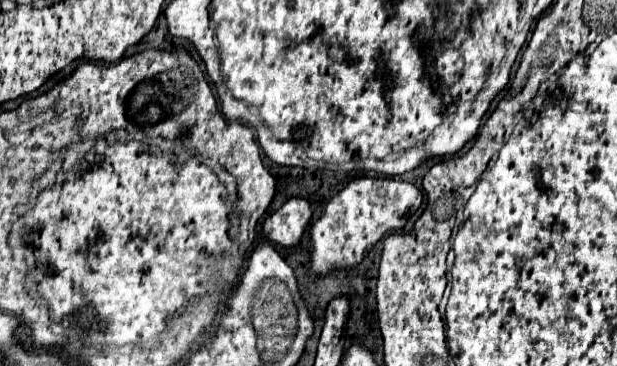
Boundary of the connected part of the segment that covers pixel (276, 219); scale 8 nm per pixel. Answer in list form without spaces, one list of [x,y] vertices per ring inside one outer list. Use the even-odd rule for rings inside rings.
[[[291,198],[277,212],[265,218],[263,234],[267,236],[267,240],[275,244],[293,246],[301,240],[309,220],[311,220],[309,202],[303,198]]]

